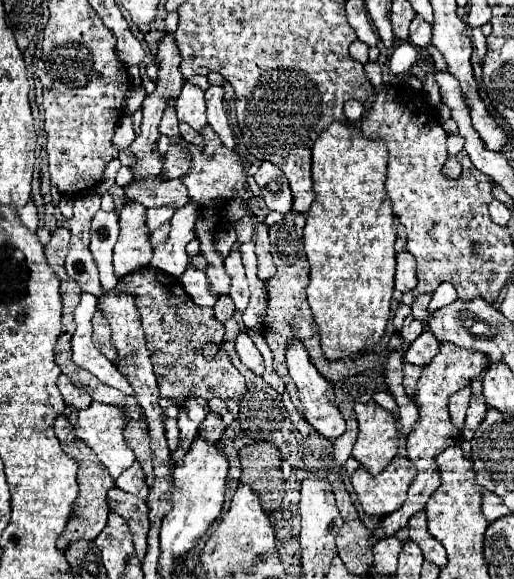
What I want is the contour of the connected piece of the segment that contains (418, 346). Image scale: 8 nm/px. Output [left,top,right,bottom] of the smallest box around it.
[405,331,440,367]

